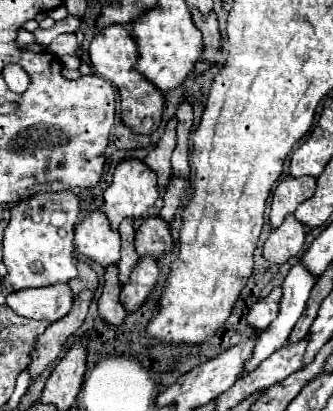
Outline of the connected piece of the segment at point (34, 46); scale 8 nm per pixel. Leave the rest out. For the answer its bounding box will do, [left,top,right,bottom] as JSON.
[18,28,46,52]

